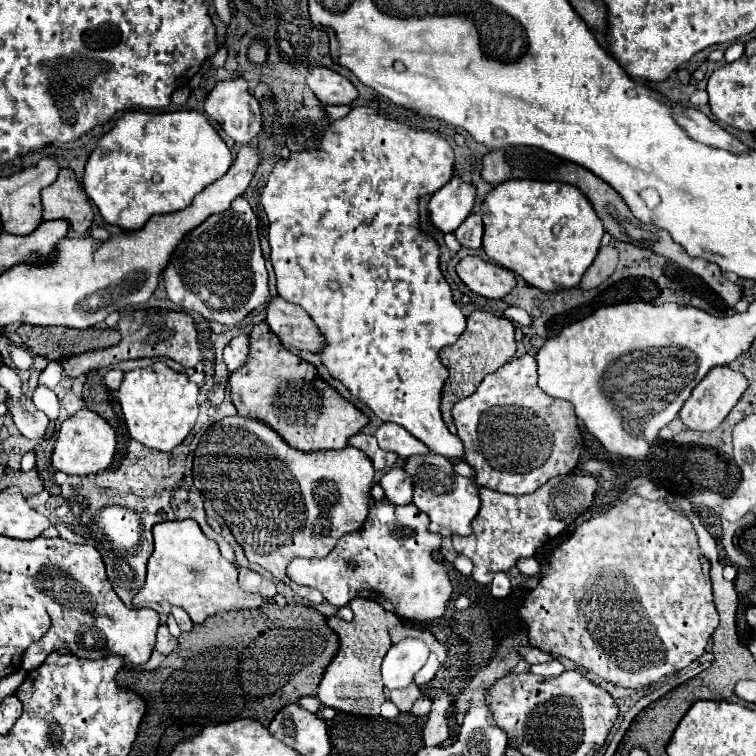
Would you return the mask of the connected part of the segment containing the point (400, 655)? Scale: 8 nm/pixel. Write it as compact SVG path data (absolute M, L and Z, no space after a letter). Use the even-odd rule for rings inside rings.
M406 638L394 644L382 660L382 682L386 690L406 688L414 682L414 674L426 664L428 648L422 640Z

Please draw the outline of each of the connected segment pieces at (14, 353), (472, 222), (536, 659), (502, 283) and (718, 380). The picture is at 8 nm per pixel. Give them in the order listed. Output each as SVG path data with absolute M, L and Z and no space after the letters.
M11 340L9 342L10 356L18 369L29 369L33 362L33 357L28 354L28 350L18 346Z
M470 214L454 234L462 246L476 250L482 246L482 232L484 232L484 226L482 226L480 214Z
M522 646L522 648L516 648L516 652L528 662L528 664L540 664L540 662L550 662L552 656L548 652L540 652L538 648L532 648L532 646Z
M480 256L462 258L456 272L474 294L486 298L504 298L516 286L516 276L512 270L506 270Z
M718 366L712 368L706 378L694 388L694 396L690 396L690 400L686 400L686 404L680 410L680 420L684 422L684 426L688 426L690 430L700 430L700 432L712 432L714 428L720 426L720 422L728 416L728 412L734 408L734 404L740 400L740 396L744 394L748 382L744 378L744 374L728 368L728 366Z

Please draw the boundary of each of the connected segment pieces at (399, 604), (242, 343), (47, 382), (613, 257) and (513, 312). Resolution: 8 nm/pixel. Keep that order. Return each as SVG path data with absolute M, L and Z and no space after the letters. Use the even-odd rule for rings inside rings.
M370 498L370 510L360 530L344 534L334 552L322 560L294 558L288 564L288 578L322 592L322 596L342 608L354 598L378 602L398 618L412 622L430 622L446 612L452 594L448 568L432 552L440 550L440 536L428 532L428 516L416 504L396 506L388 498ZM344 560L354 560L358 568L344 568Z
M236 336L224 348L224 362L226 362L228 372L234 372L240 366L244 366L246 358L248 358L248 336Z
M50 362L44 368L42 376L38 378L38 386L46 386L46 388L52 390L60 382L60 378L62 378L62 366L60 366L60 362Z
M612 244L602 246L594 264L588 268L586 276L582 278L580 288L584 288L584 290L596 288L598 284L602 284L602 280L606 280L616 270L616 264L618 264L618 250Z
M509 307L505 310L504 316L512 322L518 323L524 327L530 327L532 325L532 319L530 315L518 307Z

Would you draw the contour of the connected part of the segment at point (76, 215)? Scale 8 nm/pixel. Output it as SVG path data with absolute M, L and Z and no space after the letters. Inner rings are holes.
M68 168L60 170L58 178L42 190L42 206L44 220L66 220L78 234L86 234L94 218L86 192Z

